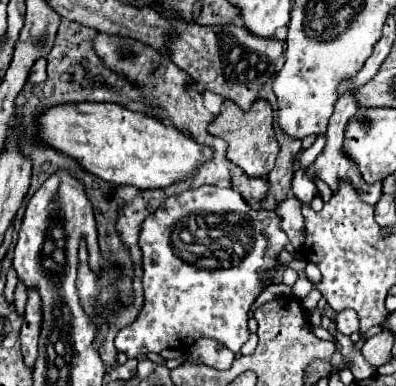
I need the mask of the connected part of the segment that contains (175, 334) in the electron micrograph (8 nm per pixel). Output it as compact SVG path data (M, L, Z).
M206 185L166 199L150 217L146 217L144 229L140 231L140 249L144 253L144 307L136 321L116 335L116 349L128 357L150 351L160 353L164 349L186 351L200 337L210 337L238 353L250 335L248 311L264 287L262 277L274 267L274 261L286 243L288 237L280 229L276 213L250 209L250 205L242 201L242 195L232 187L222 189Z

